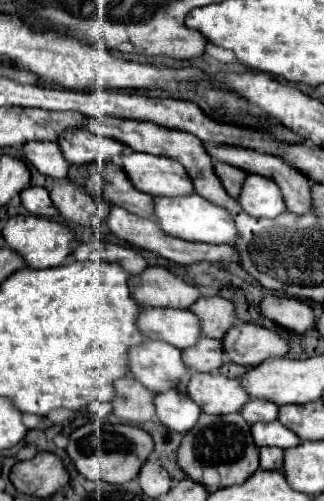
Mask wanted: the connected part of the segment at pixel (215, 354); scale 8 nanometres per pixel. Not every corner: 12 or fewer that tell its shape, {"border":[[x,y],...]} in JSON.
{"border":[[210,337],[182,359],[190,371],[216,371],[226,363],[222,343]]}

